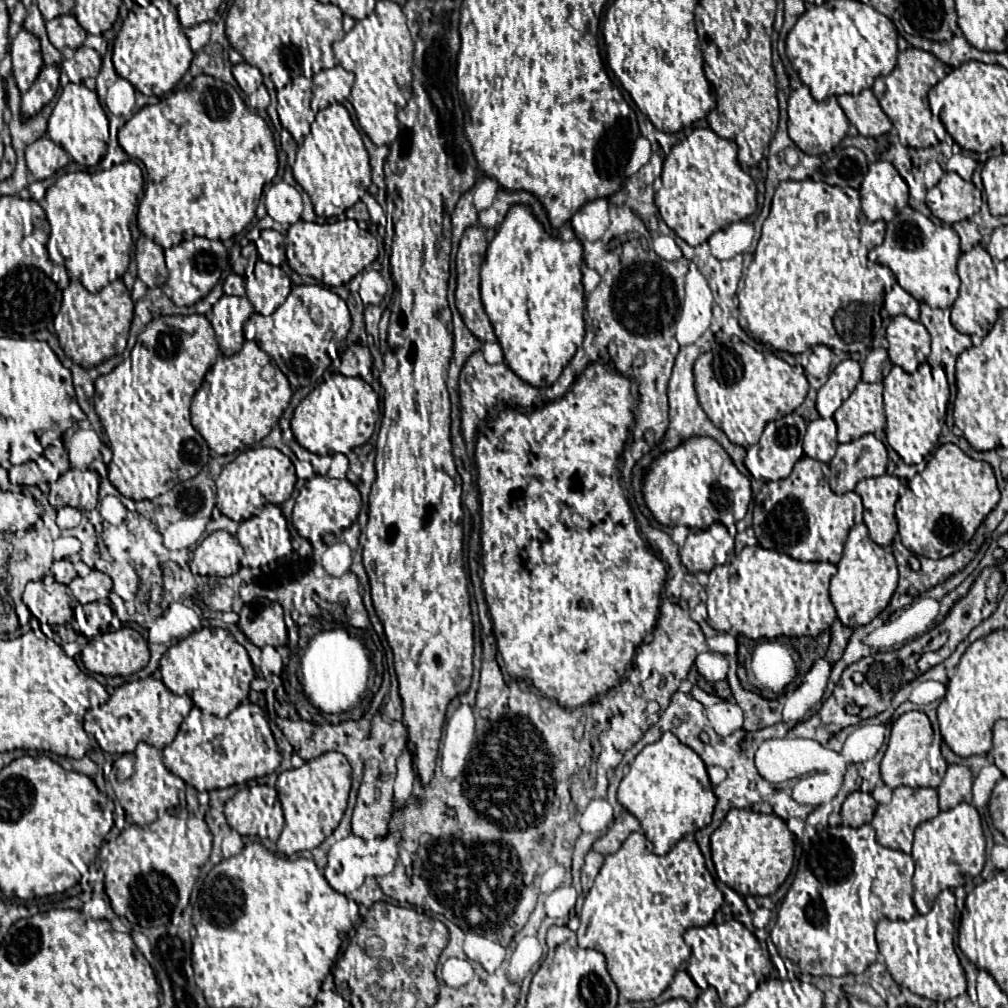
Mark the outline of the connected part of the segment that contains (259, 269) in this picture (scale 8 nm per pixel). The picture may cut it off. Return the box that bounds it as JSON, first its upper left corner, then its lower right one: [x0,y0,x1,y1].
[244,260,292,316]

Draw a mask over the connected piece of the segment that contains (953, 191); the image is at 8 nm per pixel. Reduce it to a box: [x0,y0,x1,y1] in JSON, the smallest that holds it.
[926,172,982,224]

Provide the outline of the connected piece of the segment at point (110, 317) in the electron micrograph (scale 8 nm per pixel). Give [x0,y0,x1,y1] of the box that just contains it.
[54,280,134,368]

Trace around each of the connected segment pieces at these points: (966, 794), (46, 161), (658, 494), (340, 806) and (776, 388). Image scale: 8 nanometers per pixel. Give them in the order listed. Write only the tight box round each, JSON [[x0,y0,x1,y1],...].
[[938,764,972,810],[26,136,70,180],[642,436,752,534],[276,752,350,856],[694,340,808,446]]

